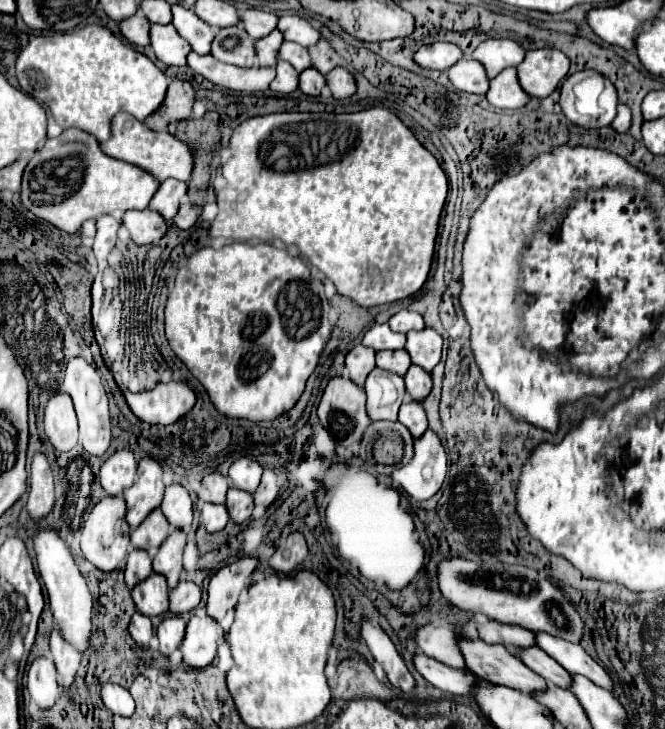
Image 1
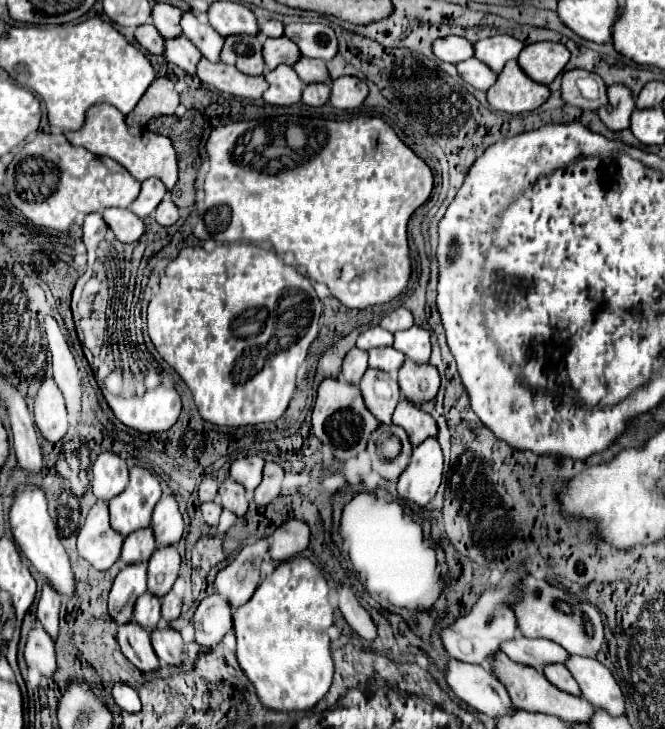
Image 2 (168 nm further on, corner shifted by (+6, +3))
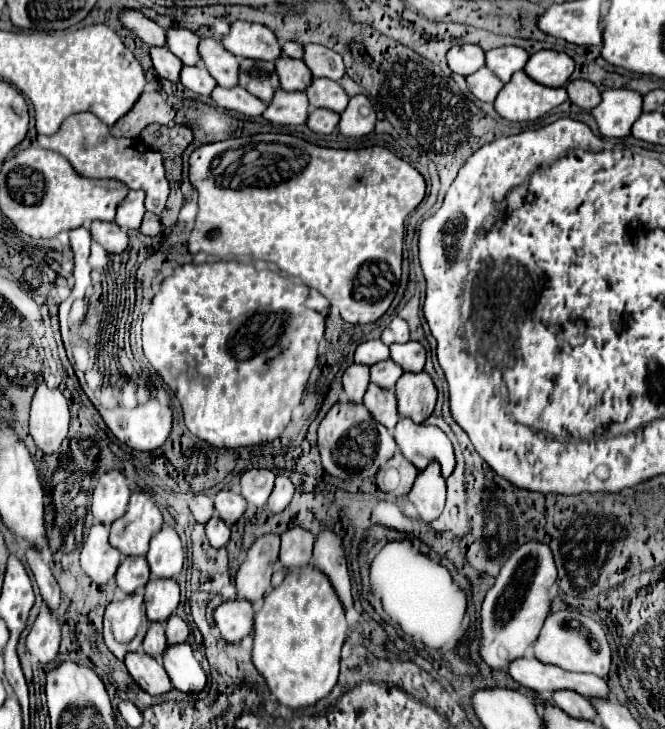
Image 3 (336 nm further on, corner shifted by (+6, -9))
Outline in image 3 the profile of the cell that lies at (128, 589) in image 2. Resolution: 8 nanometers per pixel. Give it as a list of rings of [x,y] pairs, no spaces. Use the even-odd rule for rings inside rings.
[[[136,592],[136,596],[108,604],[104,614],[104,642],[118,660],[124,662],[128,652],[142,648],[142,640],[148,632],[146,628],[148,618],[140,592]]]

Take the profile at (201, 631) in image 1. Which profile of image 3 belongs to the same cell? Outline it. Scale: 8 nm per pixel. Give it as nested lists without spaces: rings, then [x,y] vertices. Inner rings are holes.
[[[248,600],[222,602],[214,610],[214,618],[222,638],[234,644],[240,642],[244,636],[248,636],[254,628],[254,608],[252,608],[252,602]]]

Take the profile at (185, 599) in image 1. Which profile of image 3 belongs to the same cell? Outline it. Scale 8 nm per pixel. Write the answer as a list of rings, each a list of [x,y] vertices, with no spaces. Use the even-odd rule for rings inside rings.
[[[170,616],[170,620],[166,622],[166,636],[168,636],[168,644],[182,644],[188,640],[190,628],[188,624],[180,618],[180,616]]]

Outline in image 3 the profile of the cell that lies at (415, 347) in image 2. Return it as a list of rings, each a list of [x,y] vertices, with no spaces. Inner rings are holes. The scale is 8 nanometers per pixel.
[[[404,342],[404,344],[392,344],[390,346],[390,358],[402,366],[404,372],[420,372],[424,370],[426,362],[426,350],[420,342]]]

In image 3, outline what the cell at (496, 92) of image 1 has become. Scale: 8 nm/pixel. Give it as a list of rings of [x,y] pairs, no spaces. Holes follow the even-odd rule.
[[[520,70],[500,90],[494,106],[498,114],[510,122],[530,122],[566,100],[566,88],[540,86]]]

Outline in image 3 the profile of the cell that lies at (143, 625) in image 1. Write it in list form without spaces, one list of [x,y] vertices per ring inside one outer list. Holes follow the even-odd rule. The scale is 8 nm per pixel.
[[[130,652],[124,662],[126,662],[126,668],[128,668],[132,680],[150,696],[160,696],[160,694],[166,694],[172,690],[168,674],[148,654]]]

